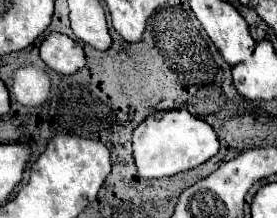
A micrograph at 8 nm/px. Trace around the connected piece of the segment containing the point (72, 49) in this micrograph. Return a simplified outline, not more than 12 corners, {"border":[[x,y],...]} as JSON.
{"border":[[59,32],[41,42],[39,56],[57,74],[85,66],[83,46]]}

